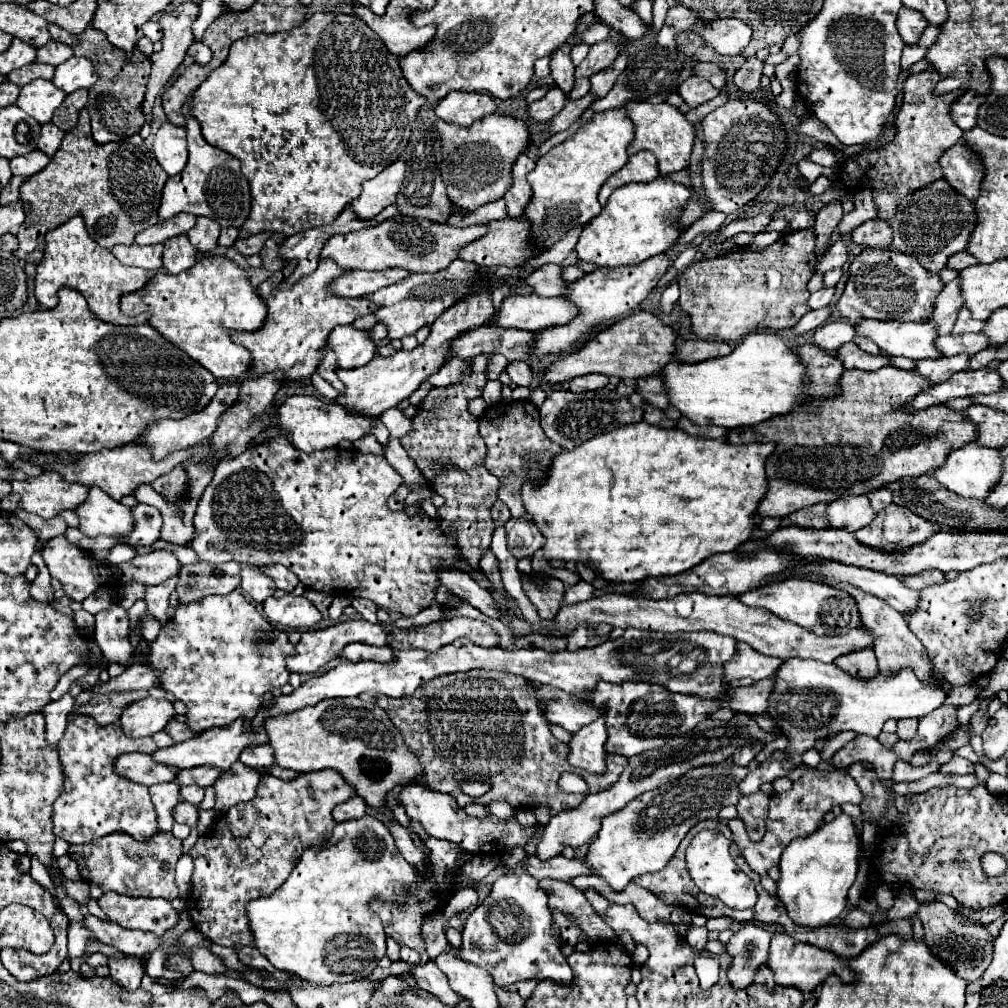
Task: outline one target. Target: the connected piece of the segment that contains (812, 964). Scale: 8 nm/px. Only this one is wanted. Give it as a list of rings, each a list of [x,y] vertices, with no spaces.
[[[775,931],[771,937],[771,953],[767,959],[767,967],[773,971],[777,985],[783,985],[783,987],[791,985],[791,987],[797,987],[801,991],[815,991],[817,985],[823,983],[825,977],[831,973],[837,973],[841,977],[841,981],[847,981],[847,983],[853,979],[851,977],[853,973],[847,967],[847,961],[843,957],[837,957],[829,951],[823,951],[823,949],[807,945],[807,943],[799,943],[783,931]]]

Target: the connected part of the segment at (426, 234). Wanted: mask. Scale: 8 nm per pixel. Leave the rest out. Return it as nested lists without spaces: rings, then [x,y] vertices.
[[[395,217],[395,221],[381,221],[367,229],[359,229],[347,235],[329,237],[321,251],[321,259],[333,259],[341,269],[365,269],[381,271],[389,267],[399,267],[415,273],[437,273],[447,269],[447,265],[457,259],[457,249],[479,239],[485,233],[485,225],[455,229],[449,225],[437,225],[429,219],[415,217]]]

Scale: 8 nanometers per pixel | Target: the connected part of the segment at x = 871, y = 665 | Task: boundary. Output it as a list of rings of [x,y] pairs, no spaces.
[[[871,647],[843,655],[839,659],[835,659],[835,665],[839,665],[839,669],[843,669],[845,673],[849,673],[851,677],[859,677],[859,679],[871,679],[879,675],[879,667],[877,667],[877,659]]]

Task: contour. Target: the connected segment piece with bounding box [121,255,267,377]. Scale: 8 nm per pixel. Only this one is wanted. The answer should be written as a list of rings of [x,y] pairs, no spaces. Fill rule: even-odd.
[[[217,255],[201,259],[179,275],[155,273],[139,293],[127,293],[127,297],[123,297],[121,309],[127,315],[149,313],[147,323],[159,331],[161,337],[183,349],[215,377],[245,375],[251,365],[251,355],[231,341],[229,331],[257,331],[267,315],[265,303],[251,287],[245,271],[233,261]]]

